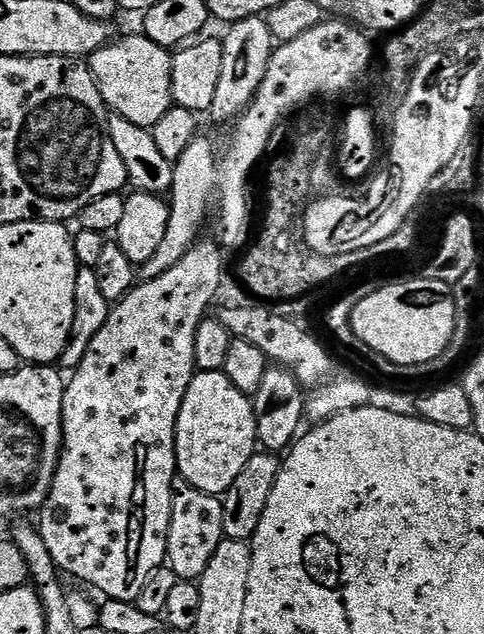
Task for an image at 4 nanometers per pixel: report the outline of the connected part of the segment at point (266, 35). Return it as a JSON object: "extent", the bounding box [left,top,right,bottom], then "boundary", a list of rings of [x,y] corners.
{"extent":[210,16,273,122],"boundary":[[[261,16],[245,18],[241,22],[230,25],[226,31],[227,36],[224,35],[222,37],[223,57],[221,58],[221,79],[217,81],[217,95],[213,98],[210,115],[212,117],[216,116],[219,120],[228,120],[228,122],[231,122],[246,112],[247,108],[254,102],[261,82],[265,82],[265,74],[267,73],[267,67],[271,61],[271,53],[273,51],[273,41],[267,21]]]}

